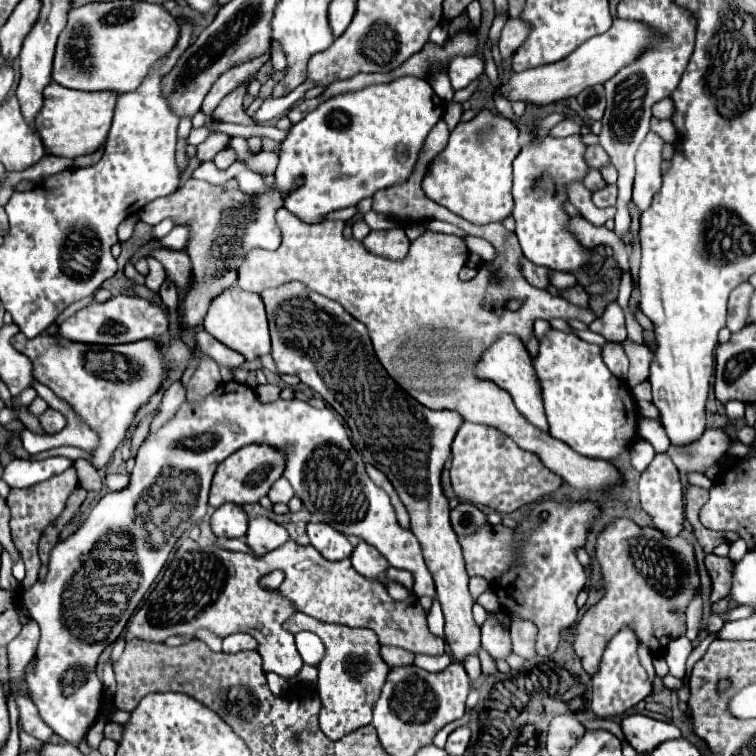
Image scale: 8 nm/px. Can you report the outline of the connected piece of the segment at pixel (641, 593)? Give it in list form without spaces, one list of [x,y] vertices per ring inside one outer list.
[[[616,518],[606,524],[606,528],[596,538],[596,560],[602,572],[604,596],[594,606],[590,606],[572,628],[562,630],[560,634],[562,638],[574,638],[572,646],[576,656],[582,660],[584,670],[590,676],[596,674],[608,642],[622,630],[622,626],[628,626],[636,634],[638,642],[652,652],[652,656],[664,656],[668,642],[686,634],[686,608],[692,598],[700,594],[700,574],[694,546],[682,536],[668,536],[654,526],[640,528],[630,518]]]

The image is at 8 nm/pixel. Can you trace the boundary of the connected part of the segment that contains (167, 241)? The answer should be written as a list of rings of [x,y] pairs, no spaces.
[[[180,224],[168,236],[164,236],[160,240],[160,244],[164,248],[170,248],[170,250],[182,250],[186,246],[186,242],[188,242],[188,234],[190,234],[190,226],[188,224]]]

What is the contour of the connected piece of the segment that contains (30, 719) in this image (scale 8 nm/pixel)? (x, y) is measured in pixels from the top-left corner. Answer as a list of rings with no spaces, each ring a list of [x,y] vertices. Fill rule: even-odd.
[[[14,690],[14,694],[18,696],[18,708],[20,708],[20,722],[22,722],[22,728],[32,734],[34,738],[42,740],[42,742],[48,742],[50,736],[54,734],[52,728],[48,728],[48,724],[40,718],[36,706],[32,704],[32,700],[26,700],[20,692]]]

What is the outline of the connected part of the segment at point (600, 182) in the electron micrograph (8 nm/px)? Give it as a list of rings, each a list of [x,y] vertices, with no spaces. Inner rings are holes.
[[[590,168],[588,176],[584,178],[584,186],[586,186],[590,192],[596,192],[596,190],[602,190],[604,186],[608,186],[608,184],[606,184],[606,180],[602,178],[602,174],[600,174],[598,170]]]

